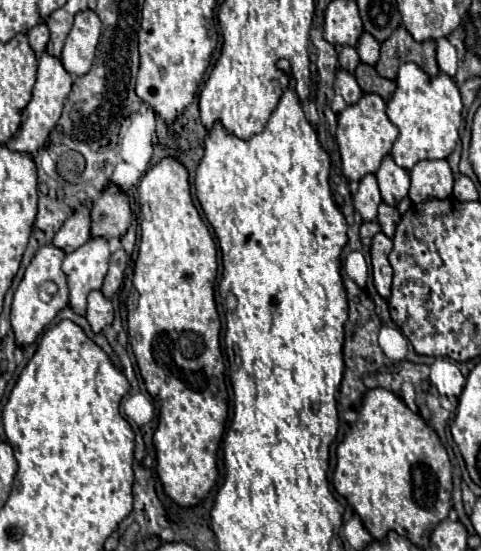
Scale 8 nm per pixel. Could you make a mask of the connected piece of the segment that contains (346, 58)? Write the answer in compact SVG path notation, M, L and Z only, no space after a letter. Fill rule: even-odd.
M344 45L344 47L340 49L338 63L340 63L340 67L342 67L342 69L346 69L346 71L354 73L356 65L360 63L360 57L358 57L358 53L356 53L356 49L354 49L354 47L350 47L350 45Z

